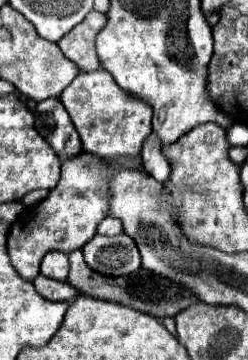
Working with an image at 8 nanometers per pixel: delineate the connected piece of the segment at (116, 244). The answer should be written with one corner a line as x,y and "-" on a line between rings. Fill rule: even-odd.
119,233
115,237
95,235
83,247
83,255
93,271
109,277
131,275
141,267
139,249
135,241
125,233

